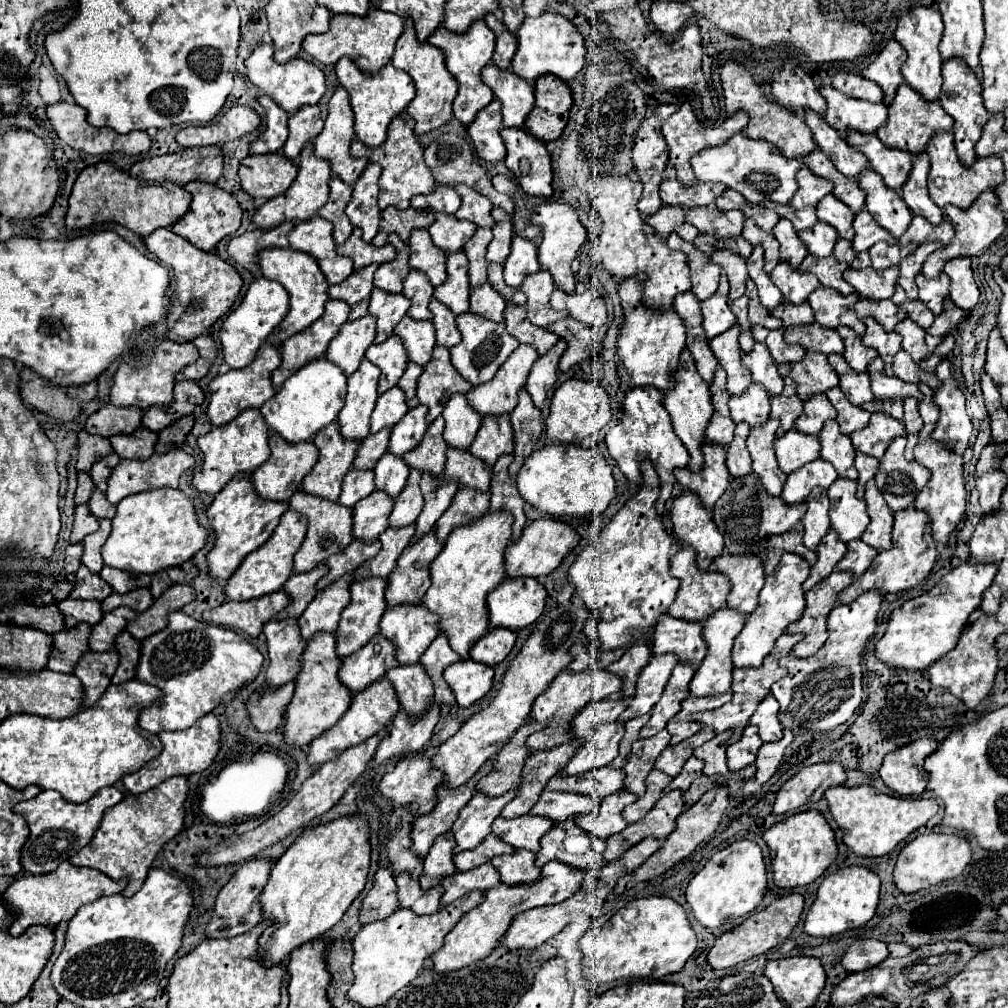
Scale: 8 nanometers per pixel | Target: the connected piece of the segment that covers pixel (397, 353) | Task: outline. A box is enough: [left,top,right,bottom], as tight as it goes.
[365,335,407,393]

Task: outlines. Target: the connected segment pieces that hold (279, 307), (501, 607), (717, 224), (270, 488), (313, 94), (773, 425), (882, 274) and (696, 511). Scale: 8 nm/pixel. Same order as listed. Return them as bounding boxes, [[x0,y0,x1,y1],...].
[[219,277,289,369],[487,577,545,629],[685,205,743,237],[251,433,319,501],[245,43,325,115],[747,417,787,497],[843,265,899,301],[671,491,723,569]]

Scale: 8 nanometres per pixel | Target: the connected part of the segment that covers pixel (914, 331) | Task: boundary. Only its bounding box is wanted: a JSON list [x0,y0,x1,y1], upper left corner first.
[895,317,929,361]

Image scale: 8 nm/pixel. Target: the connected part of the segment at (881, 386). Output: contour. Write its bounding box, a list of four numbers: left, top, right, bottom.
[869,357,923,399]

